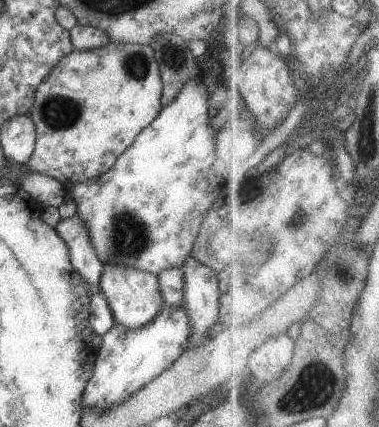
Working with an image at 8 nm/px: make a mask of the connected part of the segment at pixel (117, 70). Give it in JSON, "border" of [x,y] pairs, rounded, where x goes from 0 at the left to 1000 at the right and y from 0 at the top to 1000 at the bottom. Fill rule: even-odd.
{"border":[[[290,98],[288,108],[269,110],[266,117],[230,122],[203,117],[187,119],[177,131],[161,136],[150,148],[150,155],[142,155],[140,164],[129,166],[124,183],[98,201],[84,255],[77,267],[71,267],[71,272],[77,272],[77,276],[90,286],[98,323],[90,354],[66,384],[69,393],[77,400],[98,400],[108,407],[121,407],[124,412],[148,417],[161,426],[177,450],[182,450],[185,440],[206,426],[224,426],[243,417],[264,415],[269,407],[288,403],[290,393],[298,393],[309,370],[314,370],[314,365],[319,365],[319,361],[346,342],[346,335],[356,328],[356,321],[367,309],[372,309],[383,297],[391,297],[393,290],[420,272],[420,265],[430,253],[425,227],[427,183],[398,105]]]}

